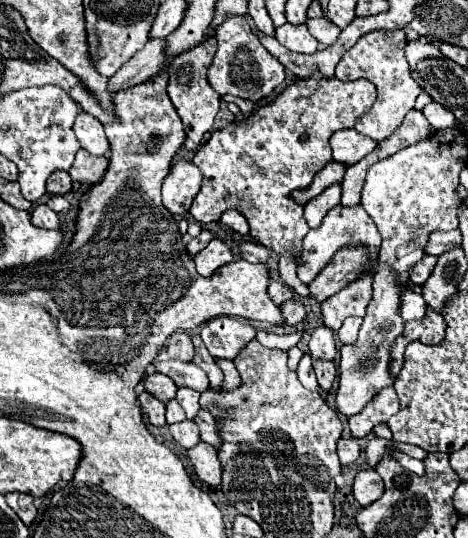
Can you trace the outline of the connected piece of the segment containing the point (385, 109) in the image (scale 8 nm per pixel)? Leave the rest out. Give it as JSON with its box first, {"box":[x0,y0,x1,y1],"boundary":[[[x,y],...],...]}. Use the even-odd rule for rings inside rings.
{"box":[335,29,421,143],"boundary":[[[379,29],[379,31],[371,31],[367,35],[363,35],[357,45],[353,45],[337,63],[335,69],[335,77],[341,81],[347,79],[357,79],[357,77],[365,77],[371,79],[371,83],[377,87],[377,99],[373,103],[373,107],[369,109],[369,113],[365,113],[361,119],[357,119],[355,123],[355,131],[363,133],[371,139],[375,139],[377,143],[387,139],[405,119],[405,115],[413,109],[415,99],[421,93],[421,87],[415,83],[415,79],[409,73],[409,65],[405,59],[405,45],[407,45],[407,37],[403,29]]]}

